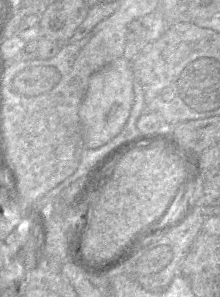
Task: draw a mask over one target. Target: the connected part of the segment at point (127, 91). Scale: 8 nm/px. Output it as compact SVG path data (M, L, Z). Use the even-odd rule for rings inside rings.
M123 56L90 76L87 91L78 110L85 148L99 148L121 132L133 105L133 80L132 62Z

